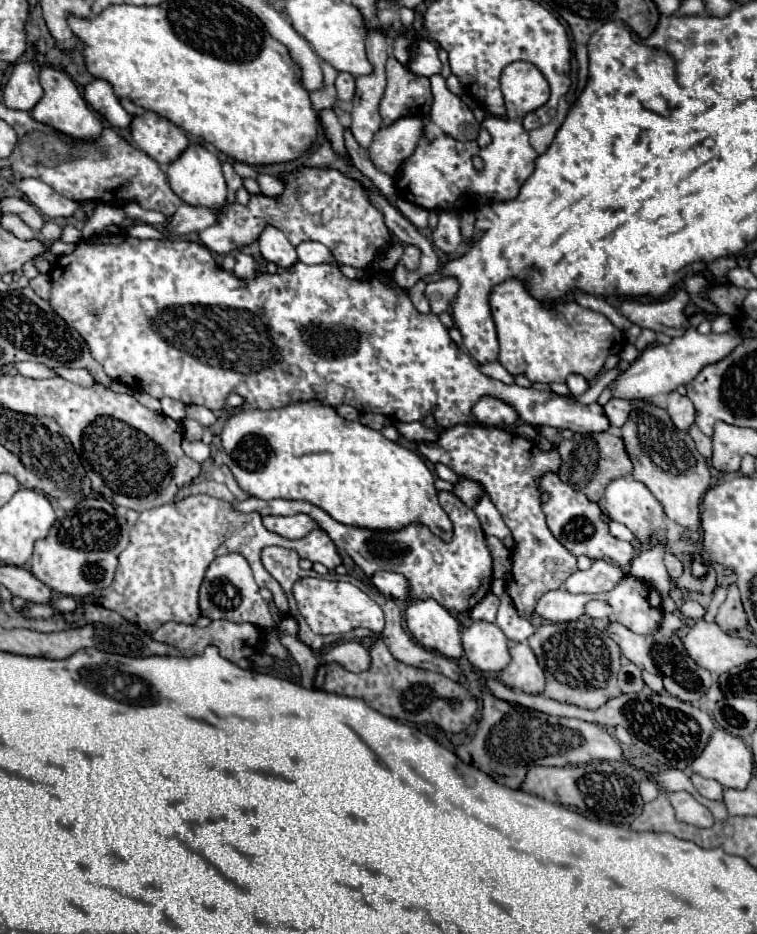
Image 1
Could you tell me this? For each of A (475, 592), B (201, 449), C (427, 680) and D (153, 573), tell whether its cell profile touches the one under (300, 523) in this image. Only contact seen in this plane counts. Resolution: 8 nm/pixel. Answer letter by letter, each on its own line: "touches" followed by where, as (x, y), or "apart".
A: touches (294, 514)
B: apart
C: apart
D: touches (281, 534)

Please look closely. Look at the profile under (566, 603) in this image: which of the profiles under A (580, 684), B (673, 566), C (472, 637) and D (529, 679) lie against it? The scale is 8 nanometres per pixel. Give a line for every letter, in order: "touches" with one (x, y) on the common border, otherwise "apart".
A: touches (563, 622)
B: apart
C: apart
D: apart

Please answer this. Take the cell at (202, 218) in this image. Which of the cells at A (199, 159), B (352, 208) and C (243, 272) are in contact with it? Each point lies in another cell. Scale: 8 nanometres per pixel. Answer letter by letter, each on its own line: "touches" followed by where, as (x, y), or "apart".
A: touches (202, 206)
B: touches (212, 224)
C: apart

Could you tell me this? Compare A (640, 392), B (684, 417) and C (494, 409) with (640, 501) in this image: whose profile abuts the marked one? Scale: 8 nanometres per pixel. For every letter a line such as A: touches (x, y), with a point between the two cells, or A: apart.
A: apart
B: apart
C: apart

